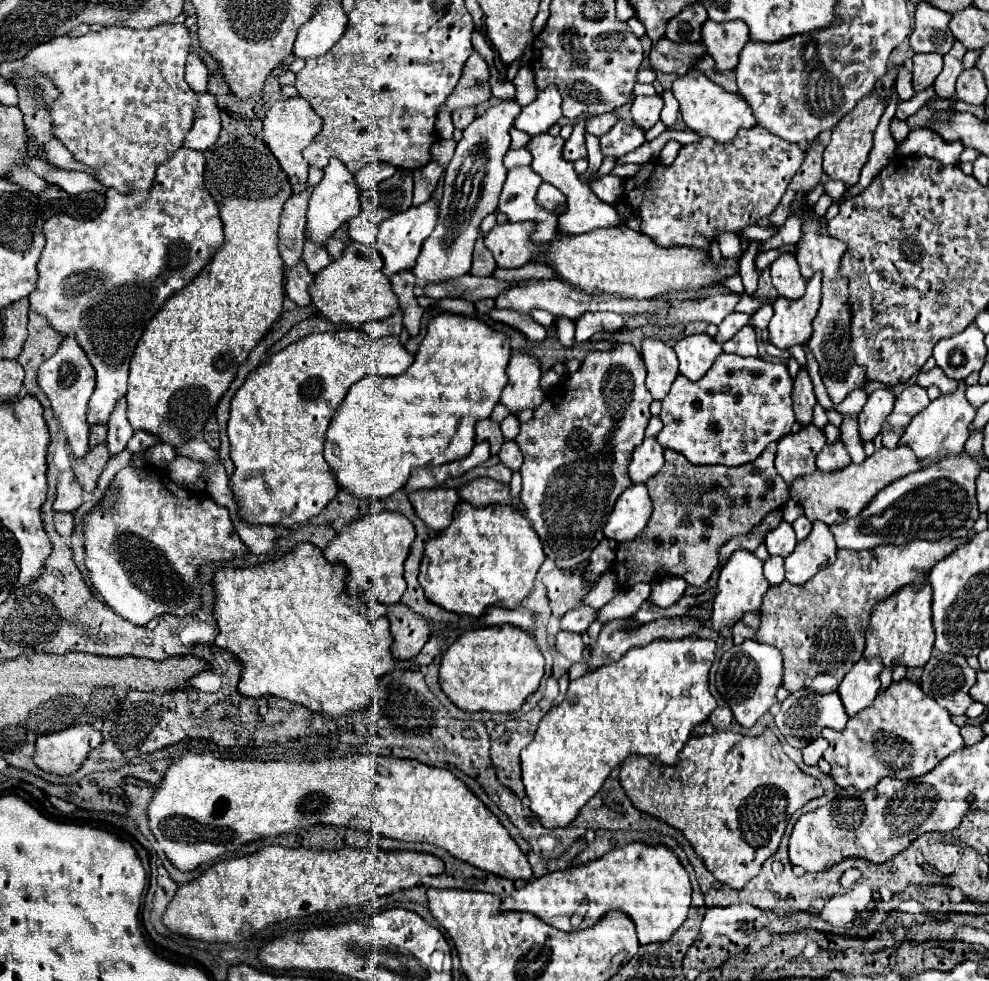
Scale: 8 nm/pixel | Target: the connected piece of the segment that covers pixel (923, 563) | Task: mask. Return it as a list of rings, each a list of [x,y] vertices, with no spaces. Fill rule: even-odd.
[[[915,539],[905,545],[879,545],[865,551],[841,549],[837,551],[837,561],[825,569],[821,569],[811,581],[805,585],[793,585],[783,581],[779,587],[769,587],[761,605],[761,625],[757,631],[757,641],[773,645],[783,655],[783,687],[787,691],[809,689],[813,693],[825,695],[837,691],[839,683],[851,671],[851,667],[861,659],[865,651],[865,631],[869,627],[871,611],[877,603],[891,597],[895,591],[905,585],[923,587],[925,575],[929,575],[931,567],[957,551],[967,539],[937,539],[937,541],[921,541]]]

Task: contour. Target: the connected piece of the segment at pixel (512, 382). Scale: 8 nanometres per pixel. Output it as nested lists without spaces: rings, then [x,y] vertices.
[[[515,353],[507,367],[509,383],[501,391],[499,403],[509,409],[511,415],[517,415],[525,409],[539,407],[543,403],[545,391],[539,385],[541,367],[537,359],[529,357],[527,353]]]

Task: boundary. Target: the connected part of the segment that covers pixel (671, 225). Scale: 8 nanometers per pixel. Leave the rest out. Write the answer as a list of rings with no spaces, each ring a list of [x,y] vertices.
[[[755,125],[751,129],[739,129],[731,143],[717,143],[715,139],[699,139],[697,143],[681,147],[677,159],[671,167],[661,167],[659,163],[645,163],[641,169],[625,179],[625,199],[631,207],[635,207],[635,215],[641,217],[641,233],[655,239],[661,247],[671,245],[687,245],[709,249],[711,239],[715,239],[717,229],[733,231],[743,229],[747,225],[755,225],[757,219],[767,217],[775,211],[781,201],[789,181],[799,171],[805,153],[799,145],[787,143],[763,127]]]

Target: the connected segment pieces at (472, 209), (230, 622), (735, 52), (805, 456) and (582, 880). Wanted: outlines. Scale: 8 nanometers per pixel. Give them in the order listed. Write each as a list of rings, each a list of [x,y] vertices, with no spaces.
[[[515,99],[501,101],[499,105],[491,107],[481,117],[477,117],[463,131],[463,139],[459,141],[455,155],[445,169],[445,179],[443,179],[445,189],[443,189],[443,199],[439,203],[439,223],[435,225],[435,231],[427,237],[427,243],[423,243],[423,251],[413,269],[417,285],[441,283],[469,273],[479,225],[489,213],[497,211],[499,191],[507,175],[503,157],[511,145],[509,129],[515,117],[519,115],[519,111],[521,105]]]
[[[301,543],[295,551],[271,559],[267,563],[245,569],[219,569],[215,573],[215,619],[219,635],[215,645],[241,659],[241,679],[237,691],[245,697],[283,697],[303,705],[313,713],[337,719],[351,711],[365,709],[365,695],[371,695],[381,675],[395,669],[419,671],[427,667],[443,647],[445,639],[433,637],[413,659],[395,659],[391,655],[393,635],[387,617],[369,617],[369,609],[357,595],[349,595],[345,587],[347,571],[341,563],[329,563],[321,549]]]
[[[707,19],[701,35],[707,53],[715,59],[719,71],[733,71],[735,63],[739,63],[739,51],[749,41],[747,25],[739,21],[717,23]]]
[[[809,425],[795,435],[785,435],[777,443],[775,469],[785,479],[787,487],[797,477],[811,475],[815,467],[815,455],[825,447],[825,433],[815,425]]]
[[[629,843],[587,865],[547,873],[529,881],[501,901],[501,911],[529,911],[555,929],[575,933],[593,927],[603,915],[619,909],[635,923],[639,945],[649,945],[669,941],[687,919],[689,905],[689,875],[675,853],[663,845],[649,847],[643,843]]]

